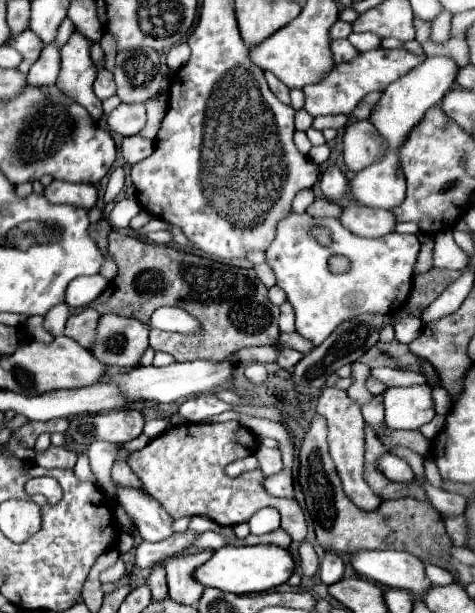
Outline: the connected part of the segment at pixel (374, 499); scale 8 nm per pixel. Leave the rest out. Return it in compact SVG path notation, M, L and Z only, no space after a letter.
M324 388L314 404L316 404L316 412L328 420L328 448L330 448L334 466L338 470L338 476L342 480L342 488L346 496L362 510L376 510L382 500L370 490L370 486L366 486L366 480L362 476L364 472L364 418L362 418L360 406L348 398L346 390L340 390L340 388Z

